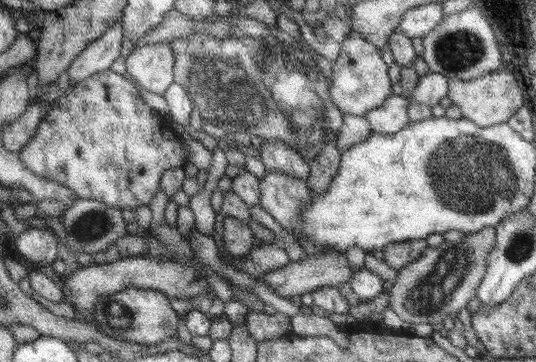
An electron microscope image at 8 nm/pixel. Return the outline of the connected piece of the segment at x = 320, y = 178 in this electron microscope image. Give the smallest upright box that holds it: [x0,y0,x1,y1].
[308,140,342,194]

